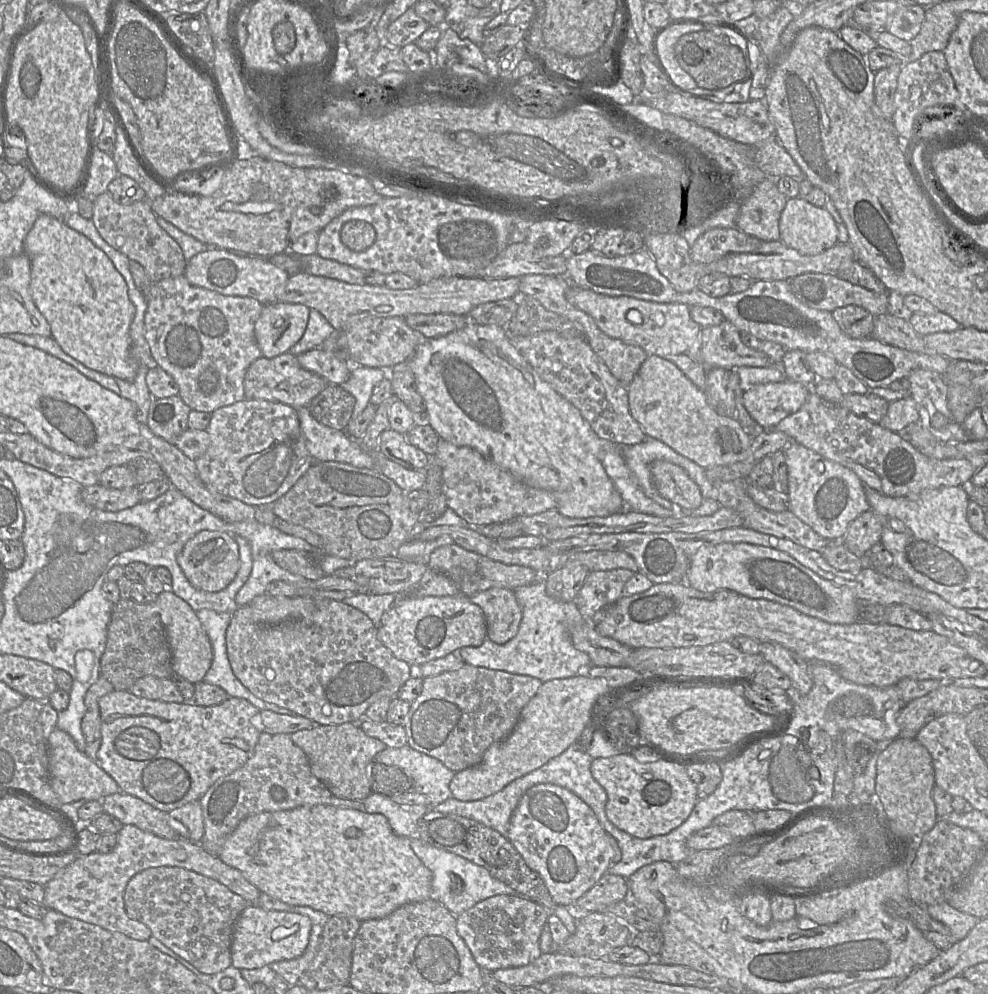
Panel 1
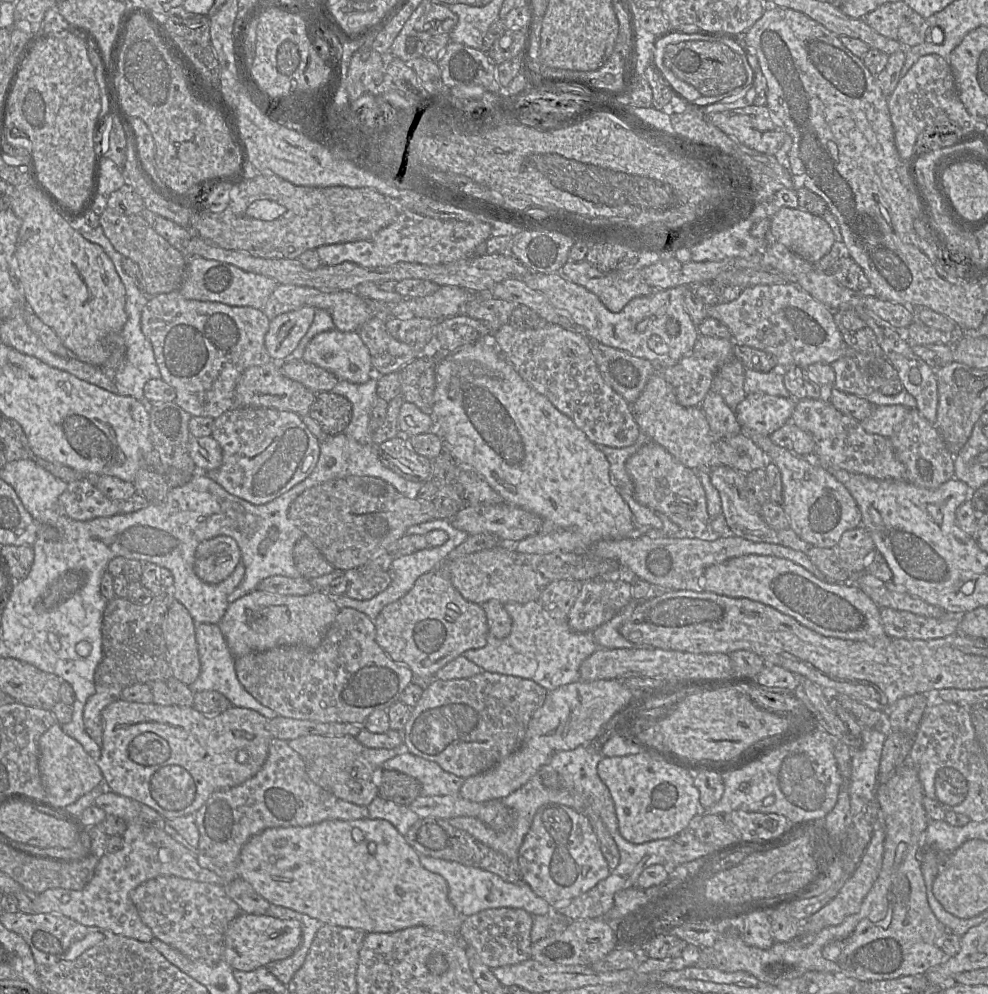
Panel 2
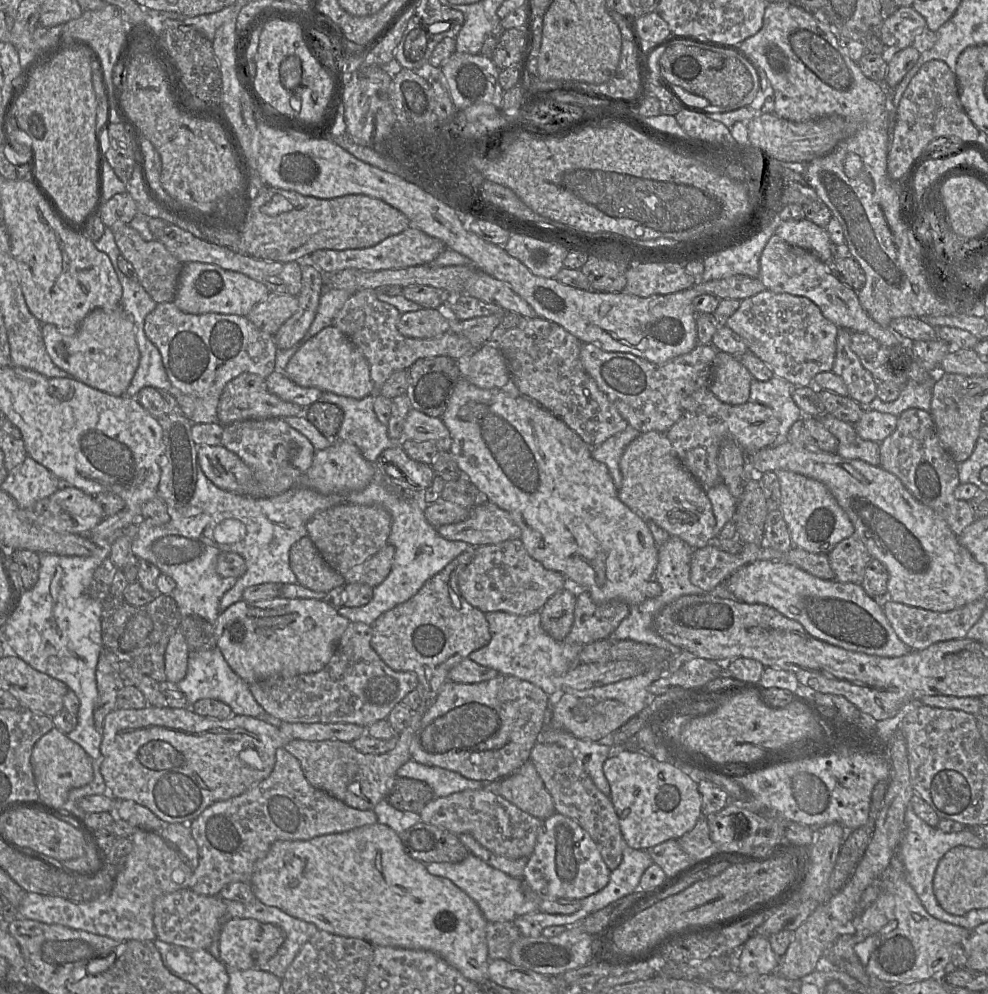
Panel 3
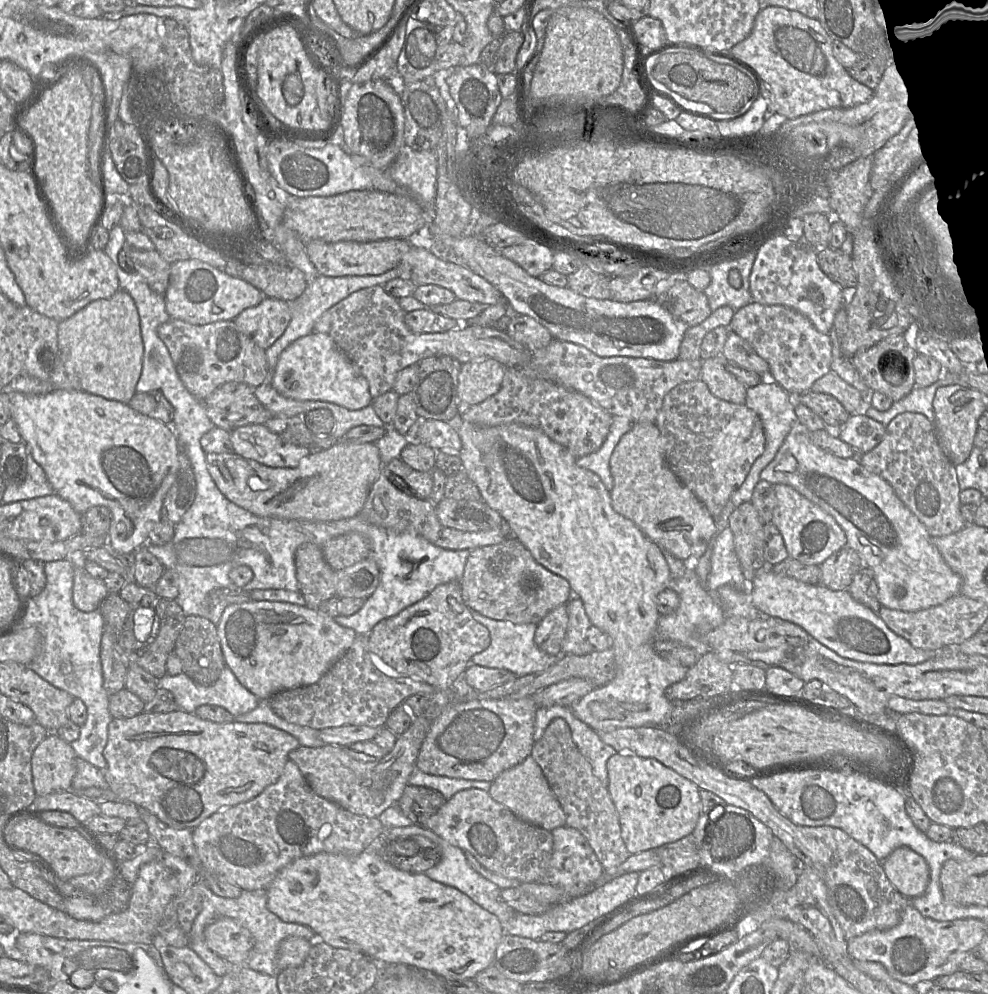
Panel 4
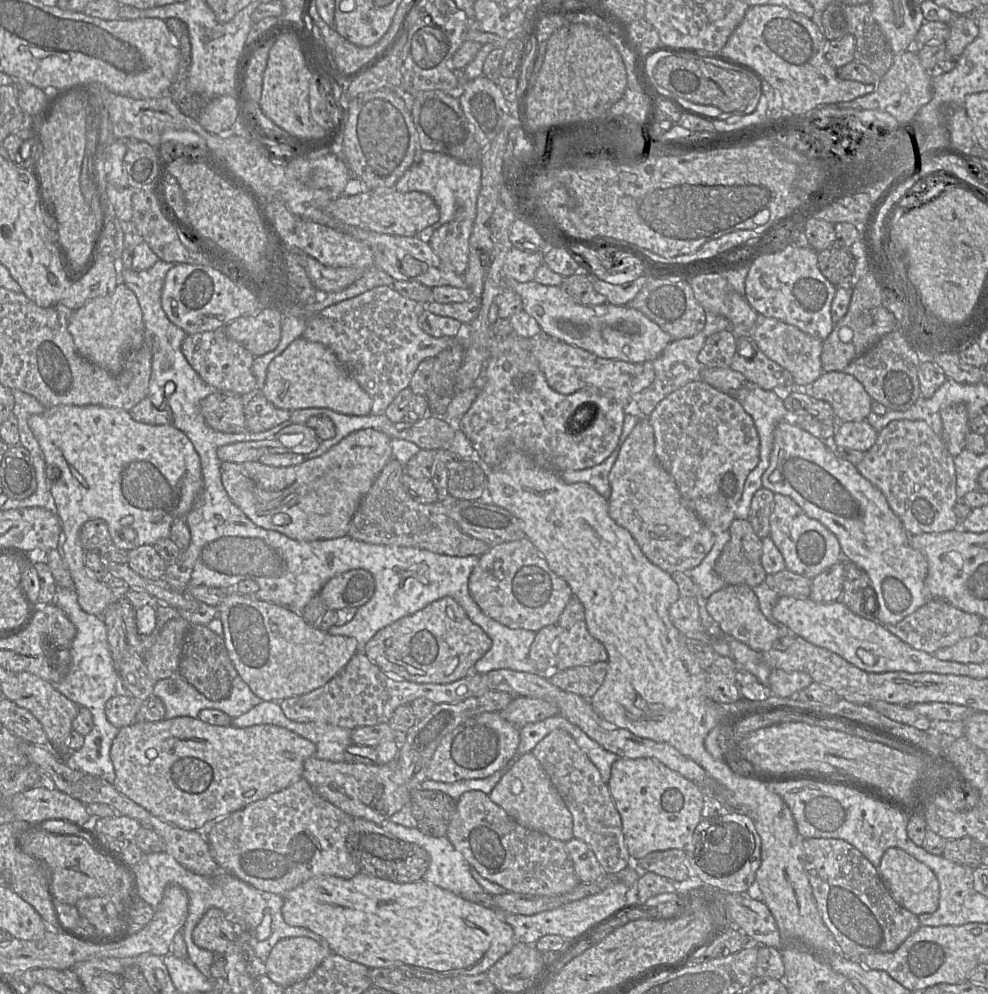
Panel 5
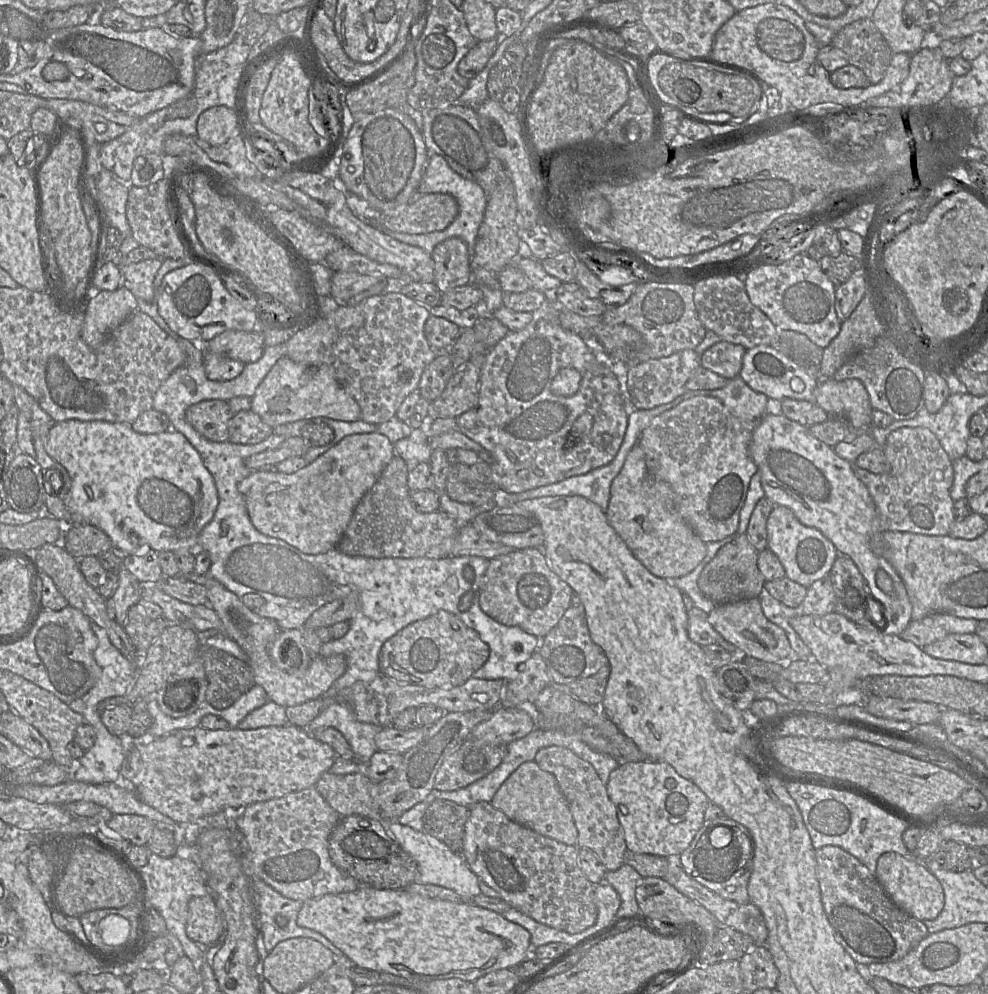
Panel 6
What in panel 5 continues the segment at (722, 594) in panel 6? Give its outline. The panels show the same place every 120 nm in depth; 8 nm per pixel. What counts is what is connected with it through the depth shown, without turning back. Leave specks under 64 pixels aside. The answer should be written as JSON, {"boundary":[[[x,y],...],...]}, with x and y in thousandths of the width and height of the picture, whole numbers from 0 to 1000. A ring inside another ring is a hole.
{"boundary":[[[744,521],[738,534],[739,542],[724,564],[723,575],[735,589],[762,592],[770,588],[776,578],[770,567],[770,542],[757,522]]]}

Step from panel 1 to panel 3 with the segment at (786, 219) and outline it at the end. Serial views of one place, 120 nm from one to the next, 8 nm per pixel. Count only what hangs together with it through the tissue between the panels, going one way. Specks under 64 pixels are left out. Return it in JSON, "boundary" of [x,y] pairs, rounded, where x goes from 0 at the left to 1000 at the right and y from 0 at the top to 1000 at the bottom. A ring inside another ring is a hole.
{"boundary":[[[816,219],[793,222],[784,235],[798,245],[824,255],[832,264],[841,259],[842,243],[837,231]]]}

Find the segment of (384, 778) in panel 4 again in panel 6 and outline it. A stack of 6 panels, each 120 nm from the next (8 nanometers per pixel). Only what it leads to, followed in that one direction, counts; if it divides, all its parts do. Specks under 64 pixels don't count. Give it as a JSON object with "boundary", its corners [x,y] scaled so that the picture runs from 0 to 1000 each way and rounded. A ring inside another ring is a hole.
{"boundary":[[[327,778],[318,793],[345,821],[366,820],[388,826],[376,801],[378,787],[368,778]]]}

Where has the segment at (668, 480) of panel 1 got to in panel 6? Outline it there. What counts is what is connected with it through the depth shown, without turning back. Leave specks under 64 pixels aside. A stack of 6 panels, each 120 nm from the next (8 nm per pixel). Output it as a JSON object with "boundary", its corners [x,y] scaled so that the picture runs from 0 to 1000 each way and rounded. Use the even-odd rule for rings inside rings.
{"boundary":[[[647,447],[637,454],[629,474],[618,486],[613,519],[642,560],[664,580],[677,584],[695,578],[715,558],[715,546],[687,518],[678,488],[657,476]]]}

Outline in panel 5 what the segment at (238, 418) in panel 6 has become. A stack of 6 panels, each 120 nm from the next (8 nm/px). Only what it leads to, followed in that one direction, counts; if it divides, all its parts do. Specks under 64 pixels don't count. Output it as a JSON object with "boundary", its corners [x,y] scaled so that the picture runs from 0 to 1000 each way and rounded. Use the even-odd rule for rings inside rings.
{"boundary":[[[259,393],[249,401],[247,416],[249,434],[265,435],[293,423],[295,413],[278,409]]]}

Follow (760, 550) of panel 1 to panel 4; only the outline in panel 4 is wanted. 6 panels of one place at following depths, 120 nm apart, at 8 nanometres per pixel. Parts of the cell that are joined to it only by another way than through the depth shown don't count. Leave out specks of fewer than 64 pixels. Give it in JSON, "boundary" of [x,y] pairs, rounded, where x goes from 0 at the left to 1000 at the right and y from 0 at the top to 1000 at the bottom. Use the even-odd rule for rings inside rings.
{"boundary":[[[780,570],[765,575],[759,602],[771,618],[804,627],[829,647],[853,662],[884,668],[927,669],[948,659],[950,655],[924,651],[905,637],[881,613],[865,605],[858,594],[844,595],[831,588],[819,589],[804,581],[783,576]]]}

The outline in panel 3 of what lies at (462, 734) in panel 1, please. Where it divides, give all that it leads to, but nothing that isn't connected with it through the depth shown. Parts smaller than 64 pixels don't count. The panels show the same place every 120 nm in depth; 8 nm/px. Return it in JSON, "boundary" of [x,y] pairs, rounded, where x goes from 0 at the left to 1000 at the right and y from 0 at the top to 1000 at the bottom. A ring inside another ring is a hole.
{"boundary":[[[505,678],[494,685],[484,687],[466,687],[453,684],[448,688],[439,707],[432,713],[424,727],[415,749],[416,764],[428,770],[445,772],[463,777],[474,784],[485,785],[490,788],[503,787],[524,776],[536,764],[538,753],[545,747],[546,737],[551,732],[551,729],[556,729],[556,710],[557,700],[547,691],[520,680]]]}

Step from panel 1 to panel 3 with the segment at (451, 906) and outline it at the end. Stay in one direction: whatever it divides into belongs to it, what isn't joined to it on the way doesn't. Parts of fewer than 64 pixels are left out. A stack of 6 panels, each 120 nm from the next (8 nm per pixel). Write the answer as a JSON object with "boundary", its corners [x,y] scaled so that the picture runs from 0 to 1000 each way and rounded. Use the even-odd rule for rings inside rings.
{"boundary":[[[477,858],[464,868],[438,867],[430,869],[430,872],[435,879],[453,883],[470,896],[481,906],[494,928],[520,927],[524,922],[547,918],[545,911],[532,903],[529,884],[519,883],[497,872]]]}

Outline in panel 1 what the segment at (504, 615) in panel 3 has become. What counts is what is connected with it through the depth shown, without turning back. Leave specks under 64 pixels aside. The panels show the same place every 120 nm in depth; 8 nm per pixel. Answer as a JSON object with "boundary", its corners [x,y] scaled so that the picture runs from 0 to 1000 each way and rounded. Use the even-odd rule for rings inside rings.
{"boundary":[[[551,585],[524,591],[520,596],[528,614],[523,638],[508,649],[492,642],[486,650],[469,651],[463,655],[468,665],[478,670],[537,680],[549,687],[591,677],[599,667],[577,644],[577,636],[591,627],[582,605],[571,606],[556,600]]]}

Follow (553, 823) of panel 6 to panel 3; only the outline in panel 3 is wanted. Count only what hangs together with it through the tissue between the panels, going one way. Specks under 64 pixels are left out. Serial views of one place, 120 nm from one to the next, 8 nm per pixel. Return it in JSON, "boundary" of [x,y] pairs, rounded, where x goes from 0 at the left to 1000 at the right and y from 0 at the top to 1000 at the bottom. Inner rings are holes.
{"boundary":[[[536,764],[524,776],[502,788],[503,799],[549,826],[562,816],[560,804]]]}

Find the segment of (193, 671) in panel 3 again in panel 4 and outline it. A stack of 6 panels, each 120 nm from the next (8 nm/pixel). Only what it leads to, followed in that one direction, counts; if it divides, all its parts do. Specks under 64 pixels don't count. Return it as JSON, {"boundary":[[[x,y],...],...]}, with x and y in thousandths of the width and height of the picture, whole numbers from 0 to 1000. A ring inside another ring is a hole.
{"boundary":[[[229,670],[222,683],[213,690],[206,690],[196,686],[187,677],[178,680],[167,679],[160,684],[160,692],[172,695],[182,714],[189,717],[197,717],[203,709],[218,709],[231,714],[237,721],[256,715],[263,707],[263,703],[247,691],[234,673]]]}

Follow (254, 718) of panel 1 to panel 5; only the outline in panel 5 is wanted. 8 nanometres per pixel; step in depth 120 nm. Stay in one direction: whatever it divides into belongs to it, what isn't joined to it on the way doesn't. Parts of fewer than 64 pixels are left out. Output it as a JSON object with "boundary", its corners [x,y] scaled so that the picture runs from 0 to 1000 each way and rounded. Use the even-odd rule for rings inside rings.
{"boundary":[[[184,720],[173,723],[164,723],[157,726],[137,725],[133,729],[121,732],[111,754],[111,764],[116,775],[114,791],[122,799],[127,800],[140,810],[144,811],[154,820],[169,828],[187,835],[200,835],[203,834],[211,826],[217,825],[218,823],[226,823],[256,807],[267,804],[272,800],[282,797],[303,786],[307,782],[309,765],[318,761],[319,758],[320,751],[316,746],[288,732],[278,729],[264,728],[240,732],[234,728],[232,730],[214,729],[203,725],[201,722]]]}

